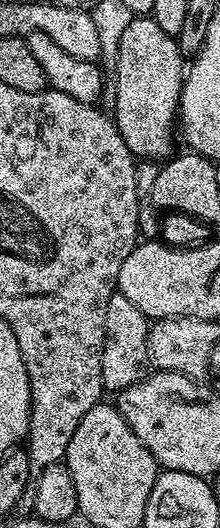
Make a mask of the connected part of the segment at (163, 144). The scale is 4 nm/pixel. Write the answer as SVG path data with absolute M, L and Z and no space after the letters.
M136 16L118 45L118 102L114 121L126 148L137 159L160 158L173 153L172 130L178 126L180 93L184 87L186 55L173 35L162 32L150 16Z

